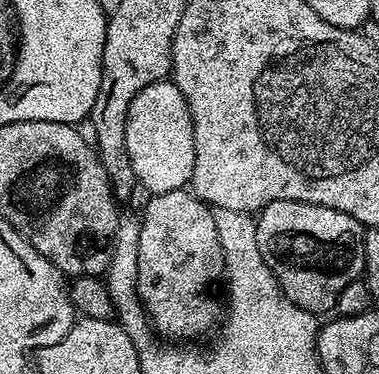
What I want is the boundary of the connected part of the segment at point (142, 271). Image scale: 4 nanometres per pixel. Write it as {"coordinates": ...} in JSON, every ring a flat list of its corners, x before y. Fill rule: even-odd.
{"coordinates":[[186,188,177,191,165,191,164,193,154,194,150,198,151,202,143,209,143,222,139,225,139,245,134,246,135,258,137,259,137,291,139,292,139,302,143,305,143,310,147,313,147,320,153,326,154,332,160,338,166,339,171,343,187,343,190,337,199,337,202,333,207,333,211,328,214,330,221,321,221,301,211,294,211,288,215,284,220,284,223,277,223,252,221,251,221,239,217,235,217,226,213,224,211,206,203,202,194,193]]}

